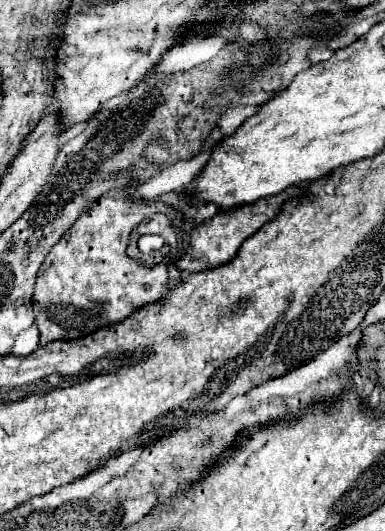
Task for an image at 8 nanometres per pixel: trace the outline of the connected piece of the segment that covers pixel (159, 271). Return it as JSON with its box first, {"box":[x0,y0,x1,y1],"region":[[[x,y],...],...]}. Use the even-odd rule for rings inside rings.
{"box":[34,183,174,345],"region":[[[130,183],[124,189],[118,189],[116,195],[100,197],[76,219],[72,229],[68,229],[60,243],[48,253],[38,271],[34,289],[34,315],[40,329],[40,345],[48,345],[56,339],[64,341],[90,335],[104,325],[126,319],[142,305],[154,303],[166,293],[166,265],[158,263],[156,267],[144,267],[138,261],[134,263],[126,255],[126,247],[132,229],[144,219],[162,213],[174,221],[174,211],[164,203],[130,201],[128,193],[136,187],[136,183]],[[130,301],[136,301],[136,305]]]}

